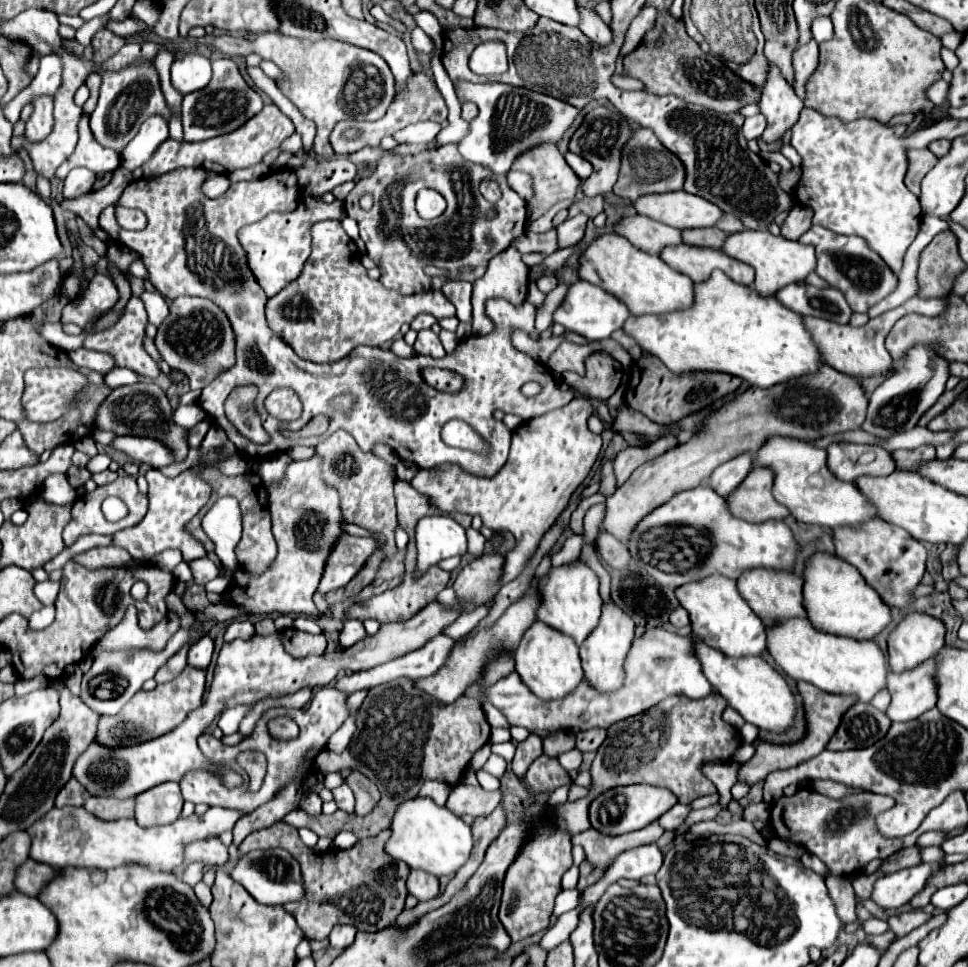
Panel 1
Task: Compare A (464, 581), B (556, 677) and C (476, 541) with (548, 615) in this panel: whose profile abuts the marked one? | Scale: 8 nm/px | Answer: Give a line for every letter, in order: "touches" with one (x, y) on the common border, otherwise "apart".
A: apart
B: touches (559, 631)
C: apart

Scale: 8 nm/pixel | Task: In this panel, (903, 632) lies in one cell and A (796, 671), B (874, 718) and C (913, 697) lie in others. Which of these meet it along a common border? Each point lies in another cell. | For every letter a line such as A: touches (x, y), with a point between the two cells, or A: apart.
A: touches (888, 663)
B: apart
C: touches (913, 668)

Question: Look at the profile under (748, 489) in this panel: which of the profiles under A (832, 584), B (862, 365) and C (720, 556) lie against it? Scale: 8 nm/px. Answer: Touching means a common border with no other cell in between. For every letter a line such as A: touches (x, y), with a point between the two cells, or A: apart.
A: apart
B: apart
C: touches (746, 519)

